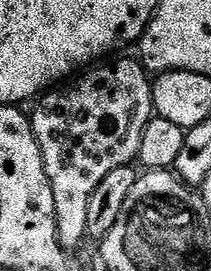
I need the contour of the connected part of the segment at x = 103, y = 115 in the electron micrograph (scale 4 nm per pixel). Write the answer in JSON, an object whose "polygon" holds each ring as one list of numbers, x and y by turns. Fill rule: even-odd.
{"polygon":[[128,57,121,61,111,61,97,64,81,72,75,79,45,92,30,115,32,130,42,151,46,179,50,179,50,191,54,191,56,230,60,248,65,251,73,251,86,241,86,215,90,208,90,195,94,195,94,190,102,184,106,175,110,175,110,171,118,171,118,167,123,165,132,165,139,158,142,131,146,131,146,123,154,116,152,81,148,70,139,60,131,61]]}

